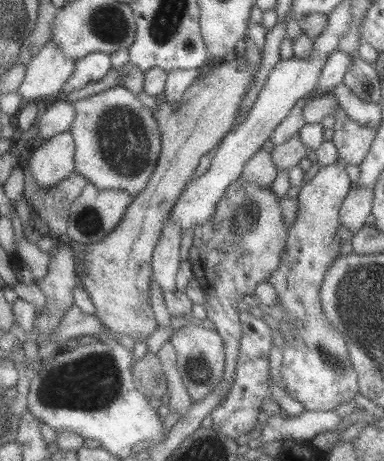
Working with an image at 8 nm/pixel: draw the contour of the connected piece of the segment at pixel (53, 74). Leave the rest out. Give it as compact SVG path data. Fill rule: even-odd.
M52 41L28 64L28 75L19 92L27 103L56 93L63 97L78 66L78 60L72 59L60 44Z

